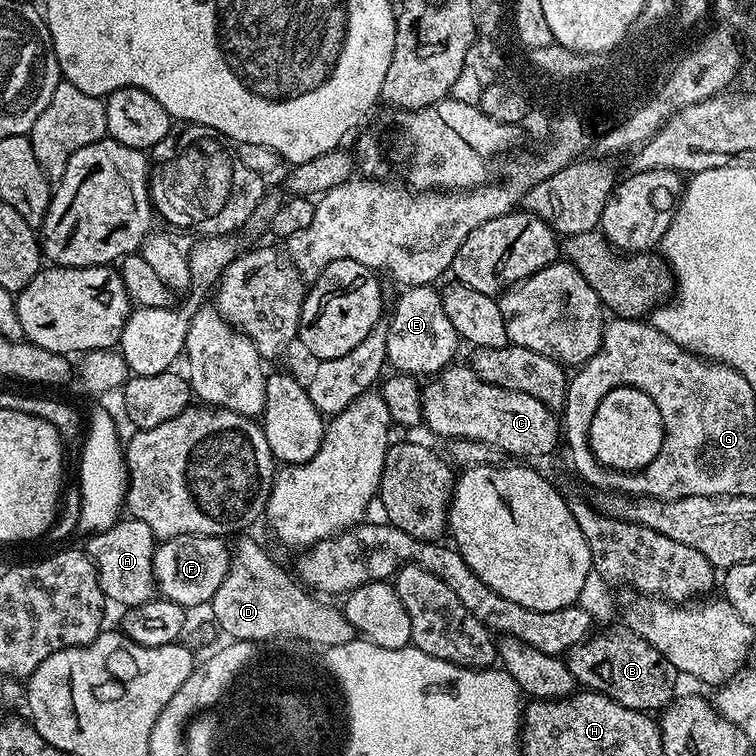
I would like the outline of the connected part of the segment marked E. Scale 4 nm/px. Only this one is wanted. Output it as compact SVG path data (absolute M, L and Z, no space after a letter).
M423 284L413 288L404 288L392 308L392 317L387 317L386 350L387 363L392 364L397 373L428 378L439 374L457 359L456 344L458 337L446 310L442 310L440 292L433 285Z

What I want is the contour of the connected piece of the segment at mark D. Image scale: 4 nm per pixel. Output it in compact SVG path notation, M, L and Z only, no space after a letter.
M240 534L235 537L234 543L230 548L230 559L228 562L228 573L226 578L222 578L222 586L214 594L210 601L212 608L211 619L217 629L224 632L233 641L251 640L253 642L276 642L281 636L284 640L305 640L308 646L319 646L327 650L345 644L354 639L354 629L350 622L345 618L343 611L339 607L331 608L328 604L323 604L304 584L297 582L293 577L287 576L278 565L272 561L272 556L255 540L252 534Z

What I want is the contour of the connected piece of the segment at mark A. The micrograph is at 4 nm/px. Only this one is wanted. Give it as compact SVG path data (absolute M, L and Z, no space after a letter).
M120 518L116 524L109 529L102 530L100 533L94 533L87 537L88 548L86 555L92 559L92 565L96 568L100 589L104 592L105 601L112 600L124 608L133 608L139 604L145 604L147 600L153 599L157 595L156 579L152 573L152 559L156 553L157 537L153 536L150 526L146 522L134 520L131 518Z

